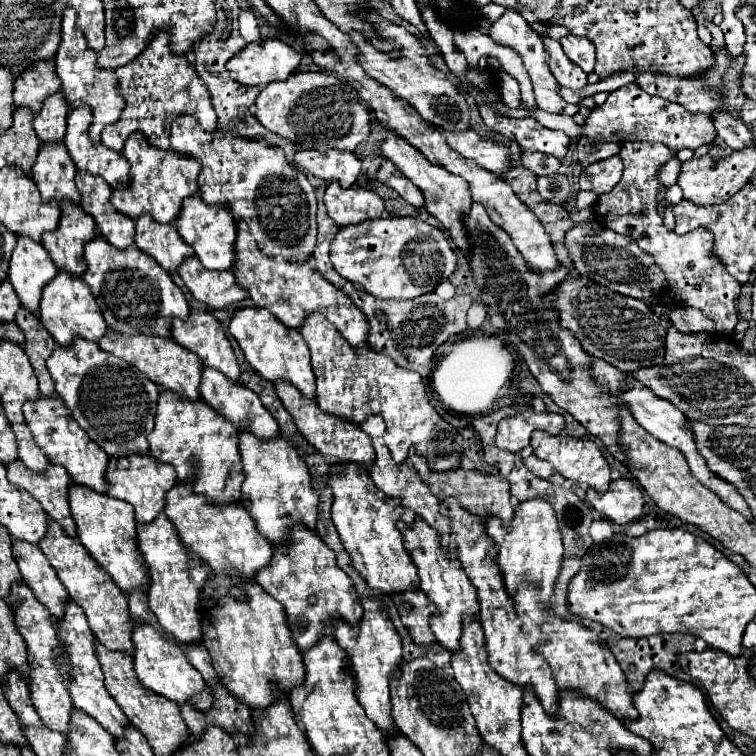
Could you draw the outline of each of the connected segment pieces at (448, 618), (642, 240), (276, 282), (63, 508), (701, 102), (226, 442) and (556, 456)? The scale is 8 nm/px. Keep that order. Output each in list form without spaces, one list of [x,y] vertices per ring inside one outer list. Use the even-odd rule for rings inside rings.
[[[416,518],[414,526],[400,526],[402,538],[406,548],[410,550],[410,556],[418,568],[420,576],[420,590],[428,596],[430,602],[436,604],[438,614],[430,616],[430,628],[438,640],[438,644],[448,650],[450,654],[456,654],[460,650],[460,638],[462,638],[462,618],[464,616],[478,616],[478,600],[474,586],[466,578],[466,574],[460,568],[458,560],[448,560],[448,554],[442,550],[438,534],[434,528],[428,528],[428,524],[420,518]]]
[[[626,142],[620,150],[620,158],[624,162],[624,172],[614,190],[598,196],[592,204],[594,220],[604,228],[610,228],[618,234],[628,234],[648,256],[654,258],[656,266],[662,270],[668,286],[666,296],[674,300],[674,304],[686,304],[710,316],[716,324],[716,332],[732,334],[738,314],[736,314],[736,298],[740,296],[740,284],[728,276],[726,268],[712,254],[712,234],[706,228],[698,228],[684,236],[664,228],[662,218],[658,214],[658,196],[666,192],[666,186],[658,180],[660,168],[676,158],[676,154],[666,148],[666,144],[640,144]]]
[[[238,222],[238,236],[236,236],[236,262],[234,262],[234,276],[238,284],[250,294],[254,306],[266,308],[272,312],[284,326],[298,328],[306,320],[306,316],[314,312],[322,312],[338,332],[346,338],[350,346],[362,346],[368,336],[368,320],[366,316],[344,296],[338,288],[330,286],[328,280],[320,276],[310,264],[290,264],[278,258],[264,256],[254,238],[248,232],[246,222]]]
[[[12,462],[8,466],[8,480],[16,486],[34,496],[44,512],[62,526],[66,536],[78,538],[76,534],[76,524],[70,514],[68,506],[68,486],[70,486],[70,476],[62,472],[62,466],[48,464],[48,470],[44,474],[34,474],[22,466],[22,462]]]
[[[720,48],[714,52],[714,66],[710,66],[706,72],[698,76],[682,78],[682,76],[666,76],[662,72],[636,72],[636,82],[644,92],[682,104],[688,112],[706,112],[706,116],[712,118],[714,112],[724,110],[730,112],[734,118],[740,118],[742,104],[746,102],[746,94],[742,92],[744,64],[746,64],[744,54],[730,56],[726,48]]]
[[[162,392],[158,398],[156,426],[148,436],[150,456],[158,462],[172,464],[178,474],[178,482],[190,482],[192,492],[206,496],[208,502],[224,506],[228,502],[240,502],[240,486],[244,482],[238,430],[216,414],[206,402],[186,402],[172,392]]]
[[[536,430],[536,432],[532,432],[530,446],[534,448],[534,454],[540,460],[550,462],[554,466],[554,470],[558,474],[562,474],[564,478],[568,478],[576,484],[582,484],[586,488],[594,488],[596,492],[606,492],[606,488],[610,484],[610,466],[594,442],[582,440],[582,438],[570,438],[570,436],[550,436],[546,432]]]

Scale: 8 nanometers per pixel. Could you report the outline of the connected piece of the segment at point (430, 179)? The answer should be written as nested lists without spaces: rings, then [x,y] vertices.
[[[384,128],[384,134],[386,134],[386,138],[378,144],[380,154],[382,154],[386,160],[394,162],[394,166],[422,190],[422,194],[424,194],[424,198],[426,198],[426,210],[428,210],[438,222],[444,224],[444,228],[450,232],[454,244],[468,256],[470,240],[466,238],[466,232],[462,230],[462,216],[470,210],[472,198],[470,198],[470,190],[468,190],[466,180],[462,180],[460,176],[454,176],[454,174],[446,172],[446,170],[440,168],[440,166],[430,164],[414,146],[406,144],[406,140],[402,140],[396,132],[388,132],[388,128]]]

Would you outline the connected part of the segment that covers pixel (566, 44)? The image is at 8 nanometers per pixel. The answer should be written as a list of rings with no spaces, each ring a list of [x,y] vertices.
[[[566,36],[560,40],[566,56],[578,64],[586,74],[590,74],[594,70],[594,44],[590,44],[590,40],[586,38],[578,38],[578,36]]]

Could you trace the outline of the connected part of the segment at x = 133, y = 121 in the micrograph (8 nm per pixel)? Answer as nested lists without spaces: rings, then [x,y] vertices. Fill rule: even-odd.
[[[158,34],[150,46],[126,66],[116,68],[120,92],[126,100],[126,108],[118,122],[102,130],[102,144],[114,152],[122,152],[126,134],[142,132],[150,146],[166,148],[170,140],[170,124],[178,116],[194,116],[206,132],[216,132],[216,112],[210,104],[208,90],[194,66],[186,58],[178,58],[168,48],[168,34]]]

